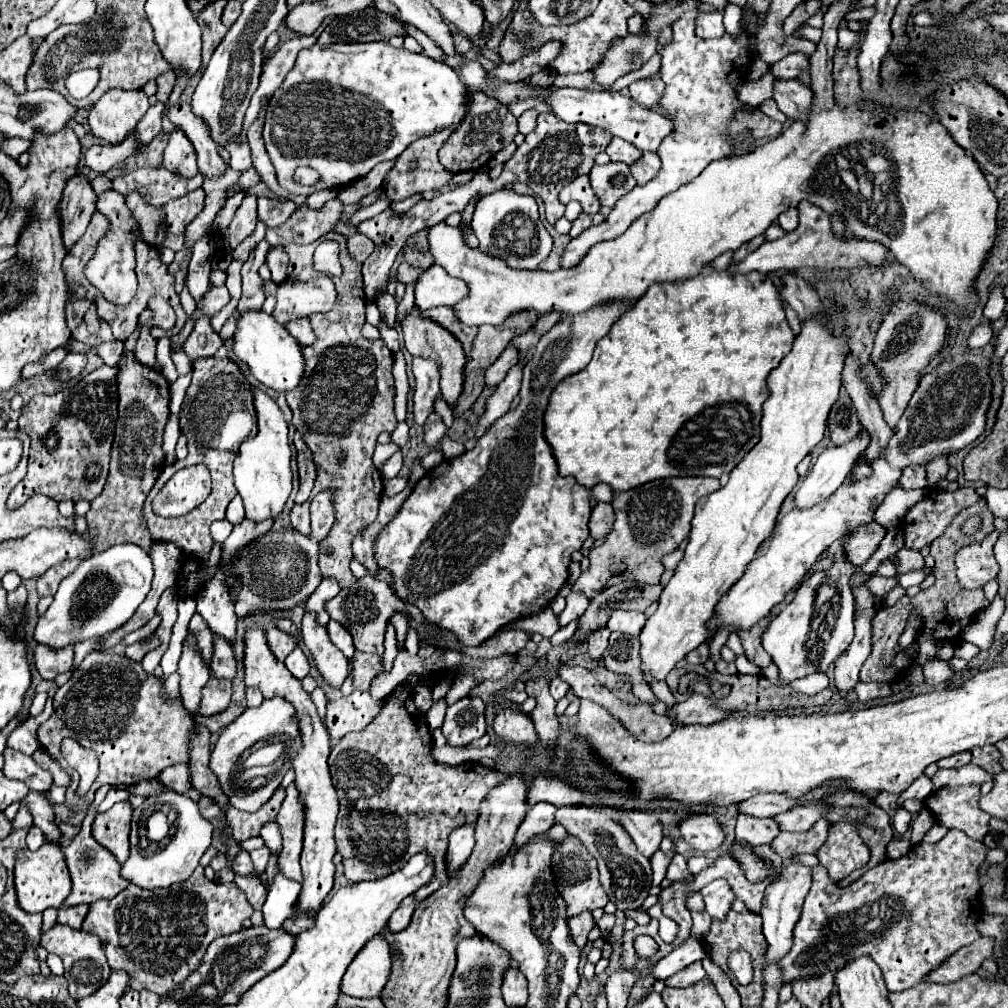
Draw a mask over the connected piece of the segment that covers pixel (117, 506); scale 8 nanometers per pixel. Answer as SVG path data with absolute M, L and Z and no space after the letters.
M134 332L126 340L128 354L124 356L118 372L118 420L116 420L116 436L112 442L110 474L106 486L98 498L92 500L92 508L86 514L88 520L88 534L94 540L98 552L114 546L114 544L136 544L144 552L150 552L150 532L142 522L142 504L156 482L156 474L164 466L164 452L162 452L162 432L168 422L170 410L170 394L166 378L142 366L132 350L136 344L138 332Z

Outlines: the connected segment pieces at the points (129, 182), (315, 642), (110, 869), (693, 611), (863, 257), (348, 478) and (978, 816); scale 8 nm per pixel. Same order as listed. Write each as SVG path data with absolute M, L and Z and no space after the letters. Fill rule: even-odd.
M164 166L140 168L128 172L124 178L112 180L116 192L122 192L122 196L128 196L130 192L142 192L142 196L146 196L146 202L154 204L154 208L160 208L162 204L200 188L202 182L202 174L196 174L192 180L178 178L176 182L176 174L170 174Z
M304 614L302 618L302 640L304 646L312 654L312 664L320 672L320 676L332 688L342 688L348 676L348 660L334 648L330 638L326 636L326 628L316 624L316 614Z
M100 788L96 790L92 807L89 809L84 822L82 822L82 830L80 834L70 842L70 846L64 850L64 856L66 856L66 864L68 864L68 870L70 870L70 876L72 876L72 892L70 896L64 900L64 908L70 908L70 906L78 906L78 904L92 904L94 900L110 900L114 898L118 892L122 892L128 882L120 876L120 864L116 862L116 858L106 850L102 848L90 834L92 830L92 822L96 817L96 809L102 800L106 798L110 788Z
M806 322L806 324L802 324L802 330L796 336L790 354L780 362L778 368L774 368L770 372L770 378L768 378L770 398L764 404L760 442L730 472L730 480L726 486L722 486L714 494L702 496L702 500L698 500L696 514L692 518L692 530L690 530L686 554L684 554L682 562L678 564L672 580L664 586L658 610L646 620L646 624L638 636L638 640L640 640L640 670L642 670L646 684L652 684L654 680L664 680L666 674L680 660L684 660L700 644L710 642L714 638L716 632L710 632L710 628L706 624L714 618L716 604L728 592L728 588L732 588L732 584L742 578L742 574L744 574L746 566L752 562L752 556L756 554L758 546L772 534L780 506L798 482L796 464L824 436L828 412L830 412L832 404L836 402L840 386L842 386L842 382L840 382L842 362L844 362L844 354L848 350L850 348L848 348L844 336L834 338L830 334L830 330L826 326L822 326L820 322Z
M800 202L798 206L800 212L800 224L794 232L774 240L774 242L764 242L756 252L752 252L750 256L744 258L744 262L730 266L730 272L738 274L738 272L762 272L762 274L770 274L776 272L780 268L802 268L802 266L810 266L810 268L866 268L866 266L888 266L892 262L896 262L896 258L888 252L886 246L878 244L878 242L868 242L868 240L860 240L860 238L836 238L832 224L830 224L830 216L818 208L812 206L808 202Z
M331 231L322 236L318 242L324 240L334 240L340 246L340 264L342 264L342 276L332 278L336 286L336 304L330 312L326 314L312 314L310 316L310 326L314 328L314 344L302 348L302 356L306 360L306 372L302 376L302 384L294 388L294 392L286 392L286 402L292 408L294 414L294 426L298 432L302 432L302 438L306 446L312 450L312 460L318 464L330 464L330 468L320 472L320 476L314 482L314 492L316 496L320 490L334 490L332 502L334 502L334 526L328 532L328 536L322 540L322 550L320 550L320 570L322 576L334 576L342 588L348 588L350 584L356 584L354 574L350 572L350 560L352 560L352 538L360 534L370 522L376 520L378 516L378 504L382 498L382 474L378 468L372 464L372 454L376 448L376 438L380 432L392 432L398 424L394 416L394 376L392 376L392 352L386 348L382 340L366 340L362 338L362 326L364 326L364 290L362 290L362 264L354 262L348 252L346 252L346 238ZM340 450L346 452L344 464L338 462Z
M980 784L940 788L924 798L924 806L948 830L962 830L974 840L984 840L990 832L990 814L978 806Z

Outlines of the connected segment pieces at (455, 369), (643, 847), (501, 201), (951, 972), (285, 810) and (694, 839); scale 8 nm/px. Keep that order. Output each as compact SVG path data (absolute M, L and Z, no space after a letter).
M412 310L404 322L402 322L402 332L404 332L404 346L412 356L422 356L422 358L430 358L434 362L438 362L440 366L440 395L450 406L454 406L454 402L458 400L460 392L462 392L462 382L464 382L464 364L466 364L466 354L462 350L462 344L458 344L458 340L444 330L442 326L438 326L436 322L422 318L420 310Z
M616 810L620 824L624 826L624 830L630 834L632 842L636 844L638 852L642 852L648 860L660 850L660 842L664 838L662 832L662 820L658 816L658 812L624 812L624 810Z
M502 188L500 192L492 192L490 196L484 196L476 204L472 230L480 240L480 250L496 258L502 258L510 268L536 270L538 264L552 250L552 236L538 220L536 200L532 196L516 194L514 190L508 190L508 188Z
M982 936L982 938L974 940L974 944L954 952L954 956L950 956L950 960L946 960L946 964L940 964L938 968L934 968L934 972L930 972L926 982L950 984L968 974L974 974L982 966L982 962L992 956L992 946L994 946L992 938Z
M292 782L286 788L286 800L282 802L282 808L278 812L278 826L282 834L282 854L280 854L280 868L284 876L292 880L302 880L300 870L300 854L303 849L304 836L304 812L302 800L298 800L300 792L296 784Z
M688 814L678 830L694 850L720 852L724 848L726 836L712 814Z

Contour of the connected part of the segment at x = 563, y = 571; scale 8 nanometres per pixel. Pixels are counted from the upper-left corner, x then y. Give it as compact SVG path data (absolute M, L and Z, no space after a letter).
M610 304L610 308L590 308L590 312L582 312L582 316L564 316L550 328L524 366L520 406L502 416L472 450L428 470L404 500L398 516L386 524L374 544L376 564L392 574L394 594L402 602L416 606L430 624L454 632L464 646L480 646L518 618L522 620L546 610L558 594L558 588L568 580L570 552L580 550L590 534L590 490L574 478L562 478L558 474L550 444L542 434L542 418L552 388L590 362L596 342L610 332L612 324L626 310L628 308L618 308L618 304Z

